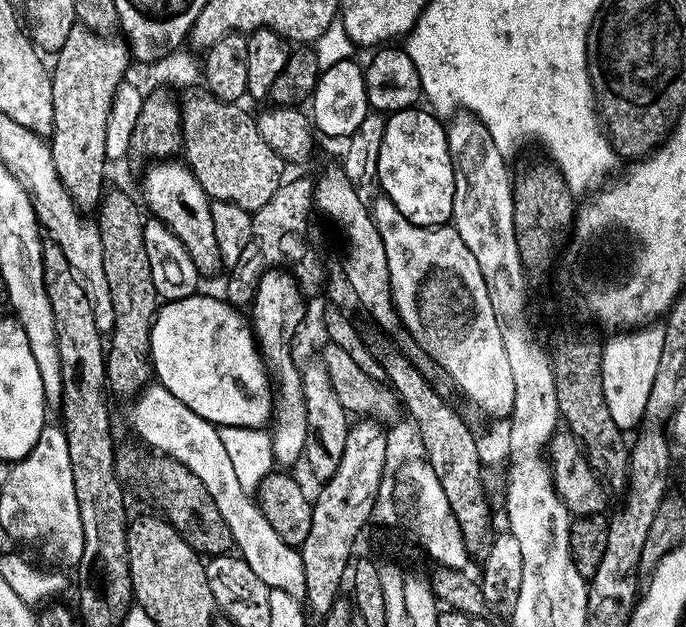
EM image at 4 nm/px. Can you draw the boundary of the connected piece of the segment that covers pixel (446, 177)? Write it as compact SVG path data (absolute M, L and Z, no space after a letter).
M419 107L404 108L387 117L381 144L374 148L374 180L380 183L379 191L402 213L411 224L423 228L447 225L454 210L454 172L448 149L448 133L445 125L431 111L419 112Z

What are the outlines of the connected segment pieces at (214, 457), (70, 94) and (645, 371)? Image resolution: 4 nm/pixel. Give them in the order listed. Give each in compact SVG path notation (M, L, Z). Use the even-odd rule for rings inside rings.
M159 382L147 385L131 401L132 428L139 439L149 449L160 454L167 454L176 460L190 474L198 474L202 478L202 486L210 490L210 498L214 498L214 506L218 506L218 514L230 526L230 534L235 551L266 582L269 588L286 590L295 600L303 601L306 594L306 570L303 569L300 549L282 542L278 538L278 530L266 522L259 503L250 497L249 489L243 488L238 482L238 474L234 474L234 462L230 462L230 454L226 454L226 446L222 446L220 428L194 414L190 406L178 402L170 390L163 388Z
M77 26L70 30L70 38L66 38L66 46L55 53L56 65L51 65L52 101L54 102L54 122L50 145L54 166L57 168L58 178L64 188L72 196L73 202L80 210L95 209L99 205L100 197L105 191L104 164L106 157L106 122L108 109L112 107L112 93L117 86L125 83L130 61L130 48L127 43L107 44L105 37L99 32L91 32L89 28Z
M641 326L613 336L613 340L603 341L600 353L602 390L614 422L620 429L629 430L645 417L644 404L650 398L650 386L654 386L654 374L658 374L658 361L662 359L664 330L660 326Z

